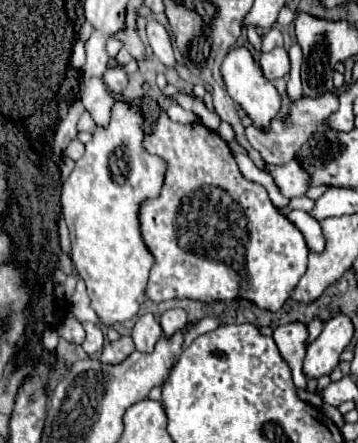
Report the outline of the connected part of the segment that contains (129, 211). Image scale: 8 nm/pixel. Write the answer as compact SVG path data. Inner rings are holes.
M116 101L110 125L96 129L92 141L86 143L86 153L62 185L62 213L72 241L70 259L86 283L98 325L104 327L132 319L138 313L154 263L140 237L138 209L144 199L160 195L166 163L144 151L142 121L140 109Z

